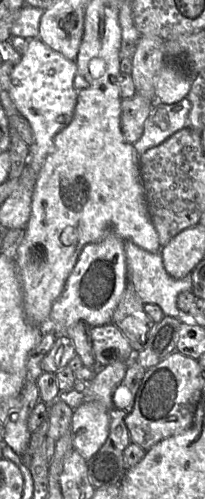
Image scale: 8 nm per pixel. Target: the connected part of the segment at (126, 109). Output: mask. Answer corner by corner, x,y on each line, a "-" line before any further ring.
136,93
131,98
122,100
121,131
129,144
133,145
141,138
153,107
153,100

